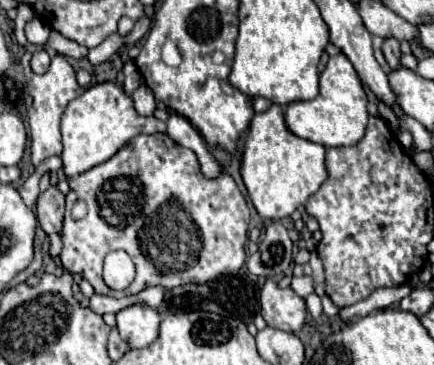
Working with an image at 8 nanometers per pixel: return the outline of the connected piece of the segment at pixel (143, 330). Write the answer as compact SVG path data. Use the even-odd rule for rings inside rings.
M130 306L116 314L118 332L130 348L146 348L156 340L160 314L150 306Z

